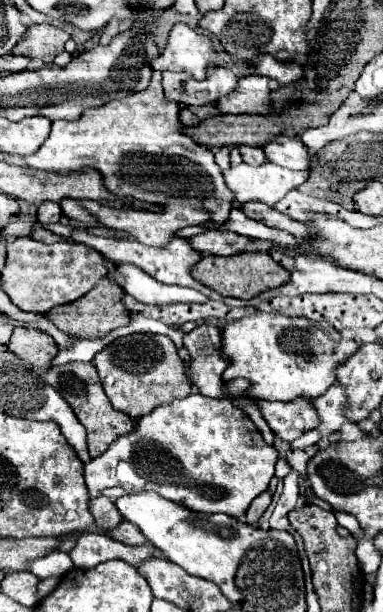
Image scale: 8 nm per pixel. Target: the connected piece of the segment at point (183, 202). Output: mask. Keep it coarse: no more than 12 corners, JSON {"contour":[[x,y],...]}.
{"contour":[[154,70],[146,90],[54,120],[46,170],[94,168],[112,194],[160,206],[92,212],[168,246],[222,226],[234,192],[182,132]]}

